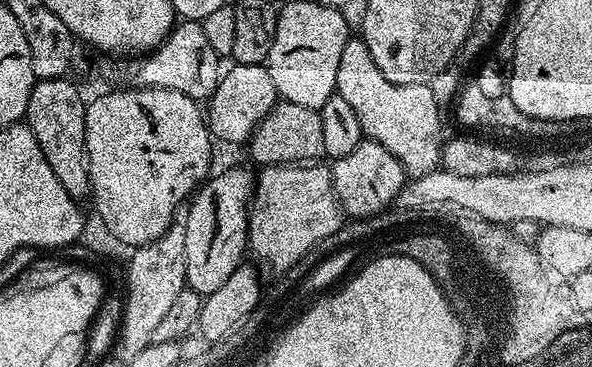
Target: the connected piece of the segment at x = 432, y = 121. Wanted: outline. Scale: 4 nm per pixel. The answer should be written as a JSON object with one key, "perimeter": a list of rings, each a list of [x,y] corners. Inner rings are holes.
{"perimeter":[[[351,36],[347,44],[343,44],[335,92],[355,108],[362,135],[391,152],[410,179],[427,176],[441,166],[443,110],[436,106],[431,88],[423,82],[395,84],[387,80],[387,76],[375,68],[375,60],[371,60],[367,44],[359,36]]]}

